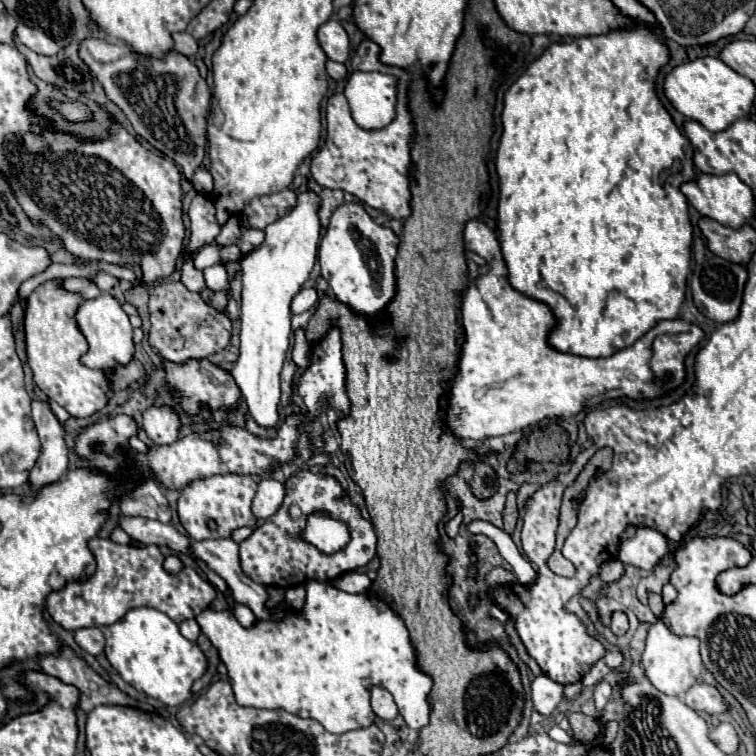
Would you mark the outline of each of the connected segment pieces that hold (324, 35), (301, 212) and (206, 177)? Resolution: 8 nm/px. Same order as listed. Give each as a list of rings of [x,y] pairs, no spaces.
[[[328,20],[318,30],[318,42],[324,54],[334,62],[346,62],[350,56],[350,42],[348,34],[338,20]]]
[[[312,192],[298,194],[296,208],[284,218],[266,226],[266,238],[260,248],[240,258],[242,266],[242,330],[240,330],[240,358],[230,370],[242,396],[246,398],[248,412],[262,428],[274,428],[280,420],[280,370],[290,340],[290,304],[294,296],[308,282],[314,268],[320,244],[318,224],[318,196]]]
[[[202,167],[196,170],[194,178],[192,178],[192,184],[198,192],[204,192],[204,194],[210,194],[213,190],[214,181],[210,172]]]

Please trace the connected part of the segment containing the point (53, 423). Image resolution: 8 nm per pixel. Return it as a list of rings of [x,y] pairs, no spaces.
[[[32,402],[32,418],[42,442],[42,452],[36,466],[30,470],[30,492],[58,482],[68,472],[68,448],[62,438],[62,426],[46,402]]]

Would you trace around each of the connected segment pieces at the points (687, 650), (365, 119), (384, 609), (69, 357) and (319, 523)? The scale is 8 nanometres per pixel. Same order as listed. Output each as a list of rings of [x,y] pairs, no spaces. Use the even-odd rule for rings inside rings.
[[[658,620],[650,626],[646,648],[642,652],[642,668],[648,676],[648,680],[664,694],[670,696],[682,696],[692,684],[696,684],[700,672],[702,672],[702,658],[700,658],[700,640],[694,636],[676,636],[670,632],[670,628]]]
[[[354,72],[346,80],[344,96],[360,128],[384,128],[394,118],[396,78],[380,72]]]
[[[312,580],[306,584],[304,608],[300,612],[284,612],[284,618],[280,620],[258,620],[252,628],[244,628],[230,610],[214,612],[206,608],[200,616],[196,616],[196,622],[218,650],[220,660],[226,664],[236,702],[240,706],[268,710],[280,708],[302,718],[314,718],[328,732],[342,734],[374,724],[370,688],[382,686],[394,696],[396,704],[400,706],[400,715],[410,730],[420,732],[420,728],[428,724],[428,694],[434,682],[418,666],[416,648],[410,640],[404,620],[378,596],[370,596],[370,592],[348,594],[330,584]]]
[[[48,280],[28,296],[24,310],[26,354],[32,382],[76,418],[88,418],[104,408],[108,390],[108,378],[102,370],[92,370],[80,364],[80,356],[88,348],[84,334],[80,334],[80,328],[76,326],[76,310],[82,300],[84,298],[78,292],[68,292],[62,286],[62,280]]]
[[[320,510],[308,514],[306,526],[300,534],[308,544],[316,546],[322,554],[336,554],[336,550],[344,550],[350,538],[348,526],[344,522],[332,518],[330,514],[320,514]]]

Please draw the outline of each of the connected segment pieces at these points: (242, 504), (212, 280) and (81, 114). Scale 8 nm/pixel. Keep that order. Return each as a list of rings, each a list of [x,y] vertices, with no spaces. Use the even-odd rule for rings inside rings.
[[[214,474],[208,478],[198,478],[190,482],[178,498],[178,518],[188,536],[194,540],[208,540],[208,538],[228,538],[234,528],[240,526],[256,526],[256,518],[250,512],[250,502],[256,494],[256,482],[250,476],[244,474]],[[214,520],[218,524],[218,530],[212,532],[208,528],[208,522]]]
[[[216,264],[208,270],[204,270],[204,278],[206,278],[206,286],[210,290],[230,292],[230,278],[228,278],[228,272],[226,272],[224,264]]]
[[[72,102],[72,104],[58,104],[58,110],[68,118],[68,120],[82,120],[88,116],[88,110],[84,104],[80,102]]]

